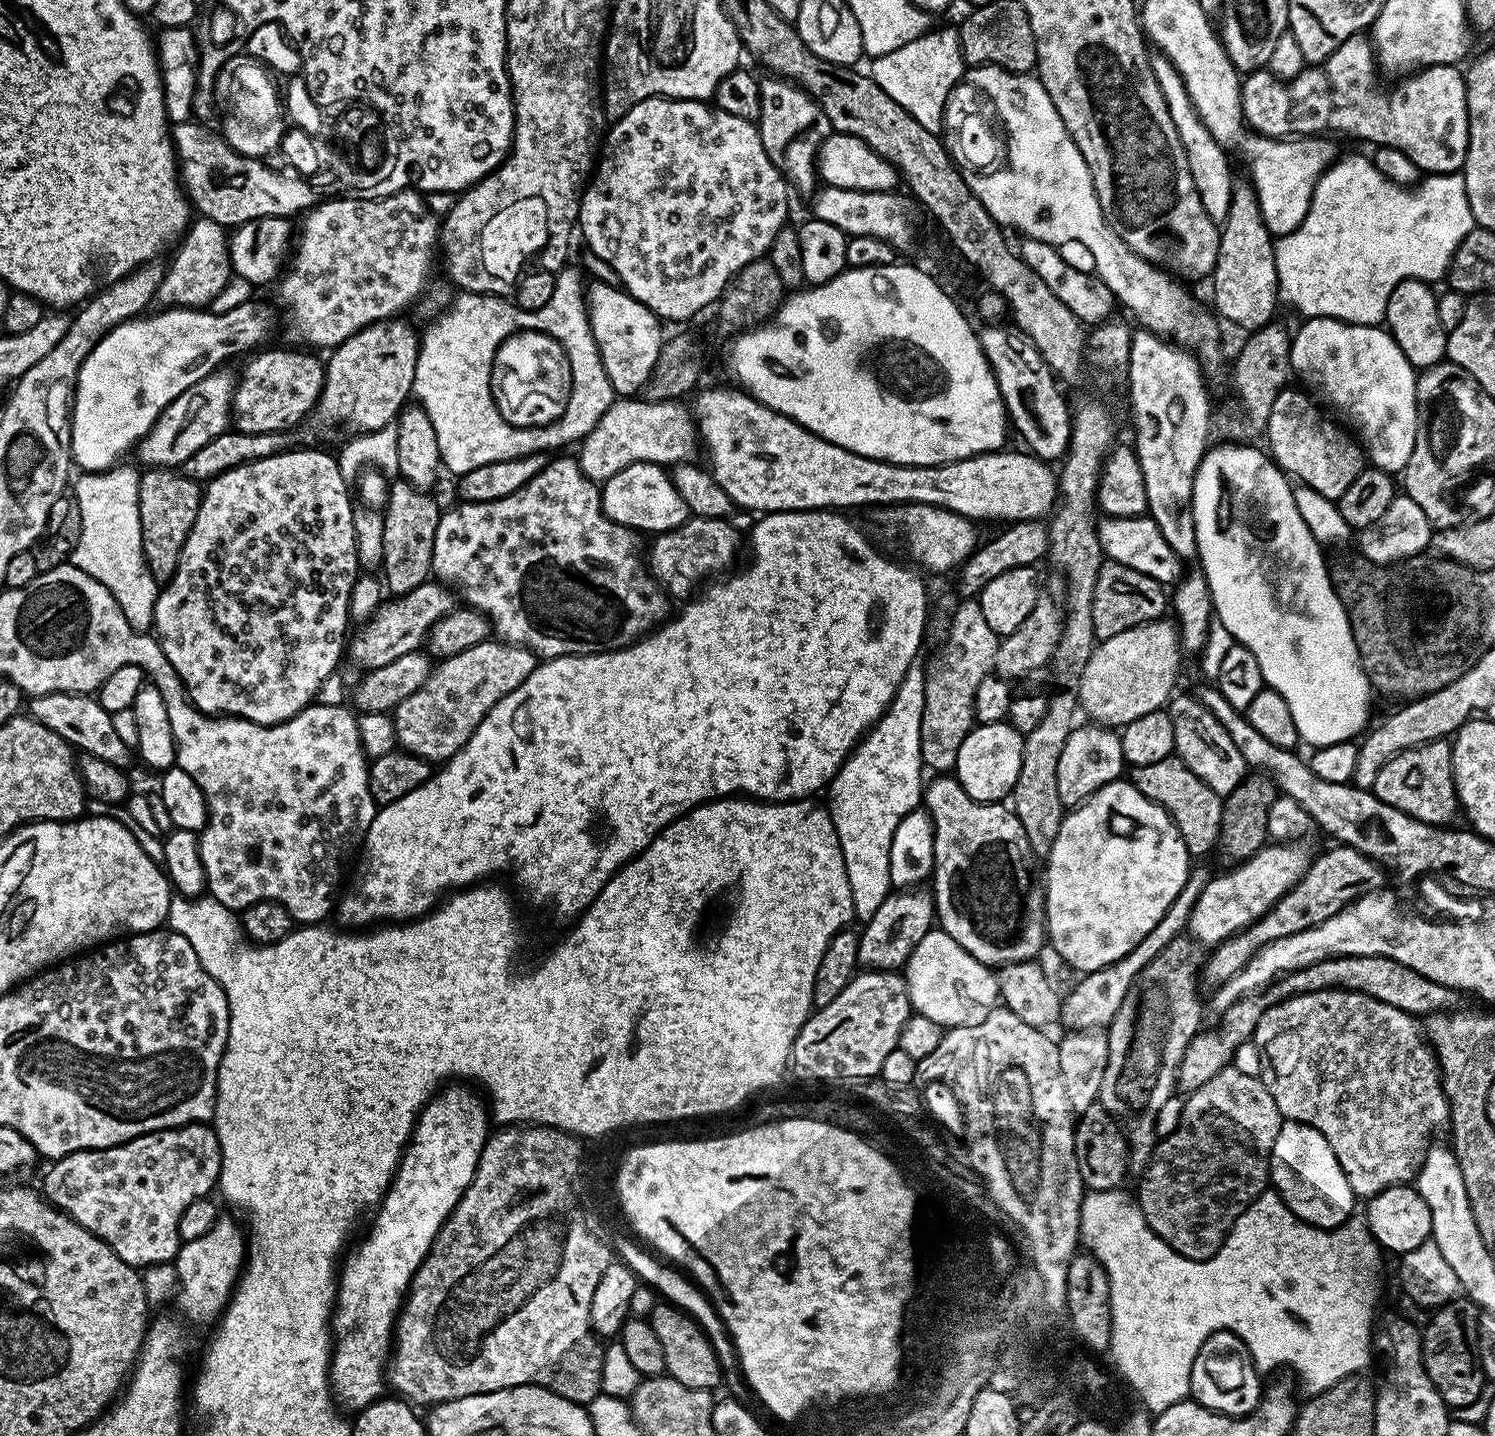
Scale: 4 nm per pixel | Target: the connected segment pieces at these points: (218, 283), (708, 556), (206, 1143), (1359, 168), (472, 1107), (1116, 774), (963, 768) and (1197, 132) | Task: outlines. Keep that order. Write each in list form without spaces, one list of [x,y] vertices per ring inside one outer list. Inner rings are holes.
[[[196,218],[191,221],[190,227],[184,233],[175,249],[176,257],[172,260],[172,265],[167,265],[164,278],[156,291],[155,303],[160,306],[179,306],[182,308],[203,309],[224,287],[228,284],[228,279],[233,279],[232,259],[228,253],[229,233],[225,225],[214,222],[207,218]]]
[[[692,516],[672,532],[661,532],[651,537],[652,545],[646,548],[646,567],[669,597],[691,597],[697,591],[696,583],[703,576],[713,575],[712,568],[733,567],[731,564],[740,548],[740,536],[735,526],[728,523],[732,522]]]
[[[197,1122],[183,1124],[181,1128],[164,1128],[161,1132],[142,1134],[138,1138],[127,1140],[124,1144],[116,1144],[112,1148],[86,1148],[82,1152],[71,1152],[68,1156],[60,1157],[51,1167],[52,1169],[44,1176],[44,1188],[42,1187],[44,1199],[66,1213],[71,1220],[78,1222],[78,1226],[82,1226],[86,1230],[90,1230],[90,1234],[102,1238],[102,1242],[106,1242],[110,1246],[110,1250],[114,1250],[114,1254],[118,1254],[118,1258],[122,1258],[122,1262],[126,1262],[134,1269],[143,1270],[152,1264],[166,1264],[175,1261],[182,1243],[178,1234],[178,1222],[185,1213],[186,1206],[190,1206],[195,1200],[205,1199],[211,1193],[208,1191],[211,1188],[213,1191],[217,1187],[220,1179],[220,1143],[216,1137],[215,1127],[204,1122]]]
[[[1366,155],[1348,156],[1337,159],[1332,167],[1320,175],[1320,181],[1316,183],[1316,189],[1310,202],[1310,210],[1306,218],[1290,234],[1279,237],[1275,241],[1276,246],[1276,269],[1278,270],[1278,282],[1280,283],[1279,299],[1284,300],[1292,308],[1301,312],[1301,317],[1328,316],[1330,319],[1344,320],[1347,324],[1371,324],[1380,326],[1384,324],[1386,314],[1386,302],[1403,280],[1427,280],[1436,282],[1436,279],[1443,277],[1448,271],[1448,263],[1452,261],[1452,255],[1458,250],[1462,238],[1470,234],[1474,227],[1470,202],[1466,194],[1464,177],[1460,172],[1441,172],[1439,174],[1428,174],[1419,181],[1418,186],[1405,186],[1396,184],[1386,174],[1377,170],[1373,161]]]
[[[452,1087],[437,1092],[417,1116],[416,1129],[392,1184],[375,1209],[376,1221],[368,1237],[343,1257],[338,1303],[330,1325],[334,1333],[330,1387],[341,1409],[367,1408],[385,1395],[386,1365],[402,1301],[438,1230],[470,1186],[490,1135],[490,1112],[485,1101],[468,1089],[471,1087]]]
[[[1095,722],[1082,724],[1073,727],[1070,738],[1066,738],[1066,746],[1062,746],[1062,755],[1058,758],[1058,798],[1062,798],[1068,810],[1083,804],[1099,788],[1121,779],[1126,772],[1120,732]]]
[[[976,724],[972,731],[966,734],[958,750],[954,769],[956,781],[962,786],[962,790],[966,790],[966,794],[970,794],[970,798],[974,798],[979,804],[1003,801],[1011,797],[1018,782],[1018,774],[1022,770],[1023,749],[1024,736],[1013,724]]]
[[[1163,55],[1151,57],[1154,78],[1162,90],[1168,103],[1170,118],[1178,130],[1178,138],[1182,142],[1182,150],[1186,150],[1186,162],[1190,166],[1190,178],[1194,178],[1194,190],[1198,190],[1198,198],[1202,198],[1202,206],[1206,214],[1217,222],[1222,222],[1230,210],[1230,194],[1234,183],[1232,168],[1228,165],[1229,153],[1210,134],[1210,130],[1200,120],[1200,115],[1188,100],[1188,91],[1184,88],[1180,76],[1172,63],[1165,60]]]

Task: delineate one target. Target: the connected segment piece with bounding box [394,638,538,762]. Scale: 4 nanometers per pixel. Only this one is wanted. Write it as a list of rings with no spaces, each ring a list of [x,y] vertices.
[[[496,638],[470,646],[470,650],[462,650],[462,654],[443,657],[423,686],[394,709],[397,745],[423,760],[446,762],[466,746],[490,710],[530,678],[537,663],[538,657],[530,649]]]

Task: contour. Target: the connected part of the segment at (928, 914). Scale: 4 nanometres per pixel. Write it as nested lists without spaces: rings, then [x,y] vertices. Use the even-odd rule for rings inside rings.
[[[916,886],[911,890],[893,890],[886,902],[878,906],[878,914],[863,925],[860,932],[858,958],[868,970],[900,970],[908,963],[910,954],[928,932],[933,931],[936,920],[936,901],[931,891]]]

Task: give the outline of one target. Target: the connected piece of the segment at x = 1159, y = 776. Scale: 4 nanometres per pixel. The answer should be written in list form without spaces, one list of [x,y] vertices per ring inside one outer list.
[[[1173,754],[1162,758],[1162,762],[1150,762],[1150,766],[1135,766],[1130,772],[1130,782],[1146,798],[1150,798],[1174,822],[1189,857],[1204,856],[1217,847],[1222,826],[1223,799],[1190,766],[1182,763],[1179,756]]]

